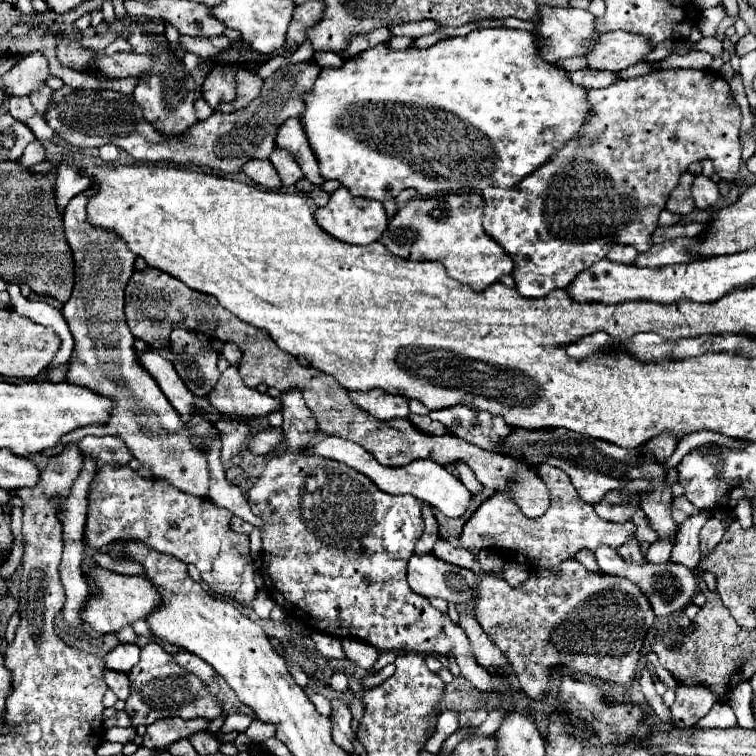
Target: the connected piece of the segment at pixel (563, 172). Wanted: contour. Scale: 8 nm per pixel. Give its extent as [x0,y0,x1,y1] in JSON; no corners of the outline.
[482,69,740,297]

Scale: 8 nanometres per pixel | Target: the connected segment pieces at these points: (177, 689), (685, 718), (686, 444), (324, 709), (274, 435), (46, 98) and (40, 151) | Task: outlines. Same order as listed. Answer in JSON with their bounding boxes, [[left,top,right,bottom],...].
[[126,641,222,727],[670,685,716,727],[666,430,750,469],[310,695,332,717],[248,427,284,455],[30,87,54,119],[18,141,46,167]]

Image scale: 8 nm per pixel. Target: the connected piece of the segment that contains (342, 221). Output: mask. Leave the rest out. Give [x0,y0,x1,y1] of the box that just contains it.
[314,187,388,245]

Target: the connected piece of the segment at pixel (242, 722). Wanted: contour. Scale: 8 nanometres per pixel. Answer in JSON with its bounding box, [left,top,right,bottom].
[212,713,252,737]

